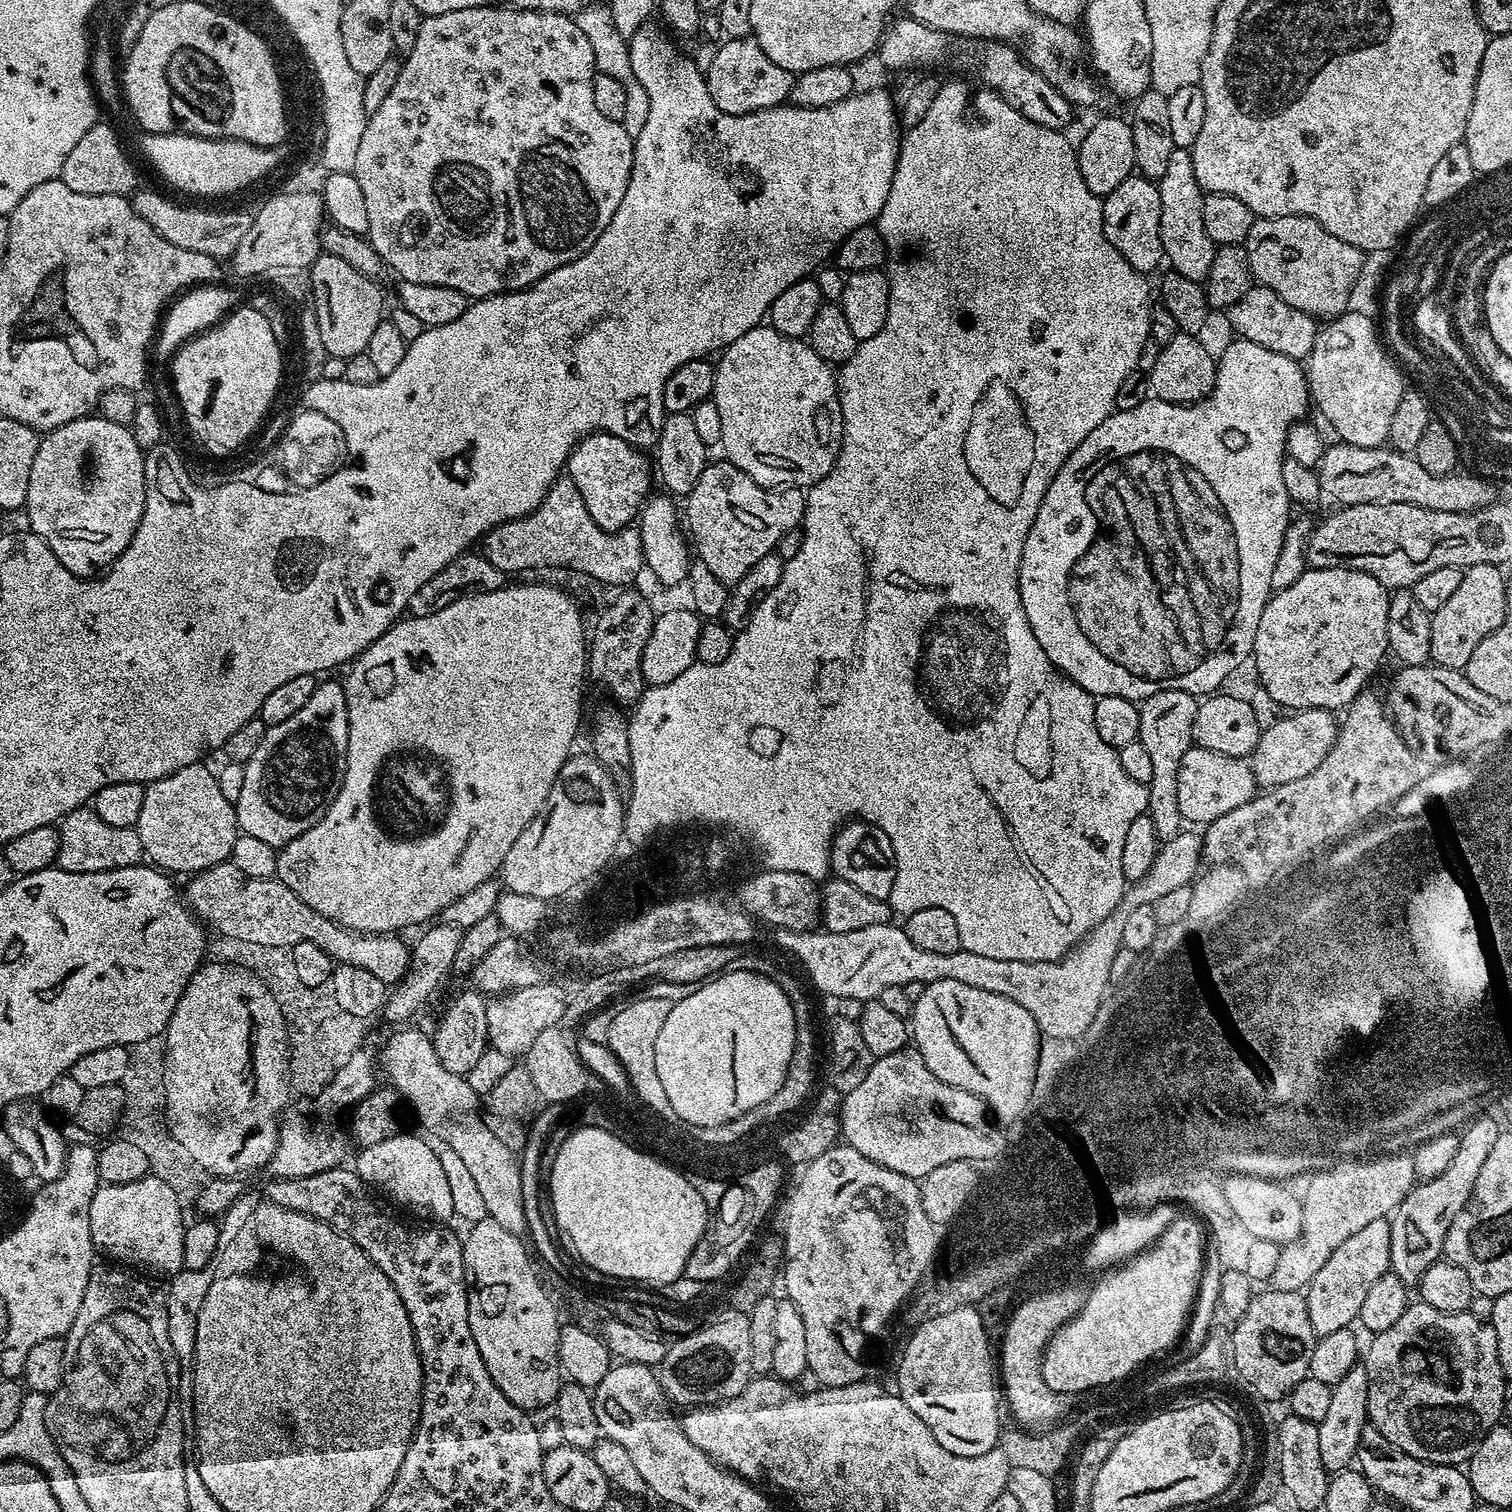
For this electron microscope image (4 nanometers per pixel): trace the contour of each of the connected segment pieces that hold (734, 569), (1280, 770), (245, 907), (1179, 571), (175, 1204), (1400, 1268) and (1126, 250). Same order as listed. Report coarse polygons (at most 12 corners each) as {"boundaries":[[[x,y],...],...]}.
{"boundaries":[[[726,458],[683,519],[698,559],[735,586],[801,527],[798,488],[758,486]],[[1302,708],[1263,729],[1250,763],[1261,789],[1302,778],[1334,746],[1338,720]],[[231,862],[189,880],[193,916],[229,941],[303,940],[386,986],[408,974],[399,935],[356,932],[280,880]],[[1239,338],[1195,404],[1113,411],[1020,563],[1089,697],[1252,655],[1301,361]],[[101,1185],[93,1247],[141,1273],[185,1271],[177,1192]],[[1477,1115],[1450,1166],[1389,1219],[1390,1270],[1405,1286],[1444,1256],[1446,1234],[1502,1134]],[[1133,174],[1103,197],[1106,238],[1145,274],[1165,259],[1160,189]]]}

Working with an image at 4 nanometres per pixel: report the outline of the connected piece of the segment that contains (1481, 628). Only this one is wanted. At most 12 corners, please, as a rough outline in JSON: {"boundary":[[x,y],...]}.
{"boundary":[[1463,569],[1432,613],[1431,663],[1467,669],[1506,614],[1505,569]]}

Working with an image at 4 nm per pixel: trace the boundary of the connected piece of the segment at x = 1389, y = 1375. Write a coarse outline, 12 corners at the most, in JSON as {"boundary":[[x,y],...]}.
{"boundary":[[1409,1303],[1363,1349],[1368,1423],[1463,1465],[1504,1416],[1491,1323]]}

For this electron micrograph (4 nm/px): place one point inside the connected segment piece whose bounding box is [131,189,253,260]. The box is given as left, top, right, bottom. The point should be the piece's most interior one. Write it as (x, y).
(216, 233)

